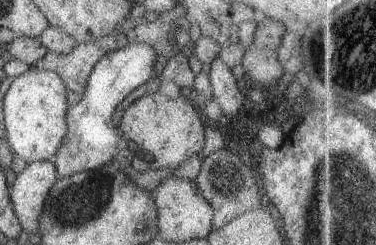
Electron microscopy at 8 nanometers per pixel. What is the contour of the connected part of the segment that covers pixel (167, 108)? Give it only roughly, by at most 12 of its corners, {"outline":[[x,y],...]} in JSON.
{"outline":[[148,92],[118,130],[151,169],[172,170],[204,146],[199,111]]}

